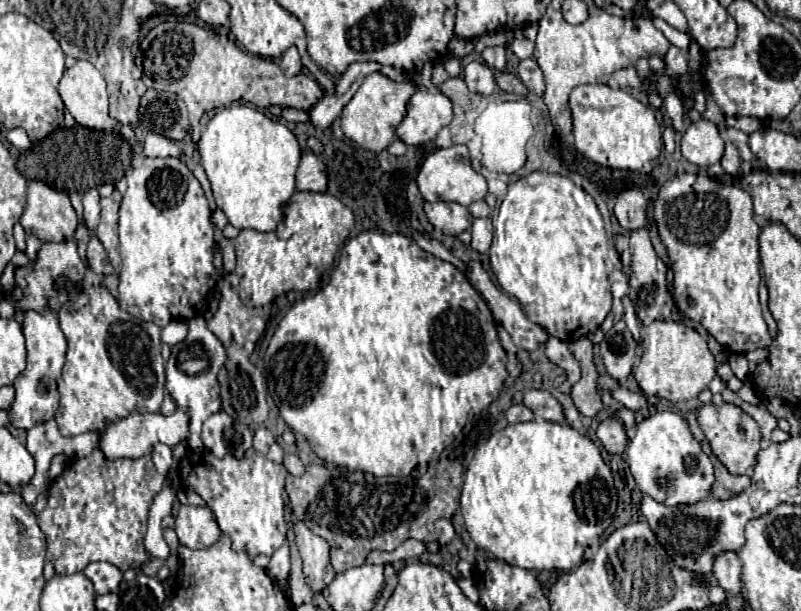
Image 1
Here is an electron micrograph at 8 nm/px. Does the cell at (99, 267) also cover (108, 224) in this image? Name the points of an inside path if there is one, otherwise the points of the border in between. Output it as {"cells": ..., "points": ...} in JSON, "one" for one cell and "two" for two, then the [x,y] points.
{"cells":"two","points":[[92,234],[95,234],[98,240],[102,242],[112,266],[117,271]]}

